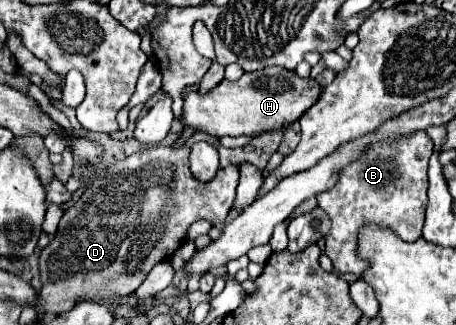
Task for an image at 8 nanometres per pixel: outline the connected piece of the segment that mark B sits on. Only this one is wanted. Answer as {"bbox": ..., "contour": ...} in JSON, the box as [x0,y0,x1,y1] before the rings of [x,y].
{"bbox":[318,131,432,273],"contour":[[[424,131],[402,135],[396,139],[370,143],[364,153],[340,171],[336,185],[318,193],[318,205],[332,217],[332,229],[326,235],[326,255],[340,273],[360,273],[366,261],[356,257],[356,235],[366,223],[386,225],[402,241],[416,241],[422,235],[424,211],[428,205],[428,159],[432,141]]]}

